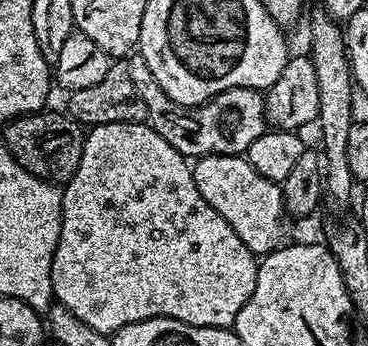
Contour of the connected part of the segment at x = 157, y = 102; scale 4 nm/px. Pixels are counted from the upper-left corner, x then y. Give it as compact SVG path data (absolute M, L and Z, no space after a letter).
M131 57L128 65L132 72L132 84L136 84L136 92L140 92L140 100L144 100L148 108L149 125L160 132L160 136L164 136L172 148L185 154L187 159L197 160L207 154L245 155L252 140L265 134L268 129L266 99L259 91L232 88L220 92L215 98L209 98L200 106L181 106L167 96L160 84L156 84L156 76L152 76L142 57Z

